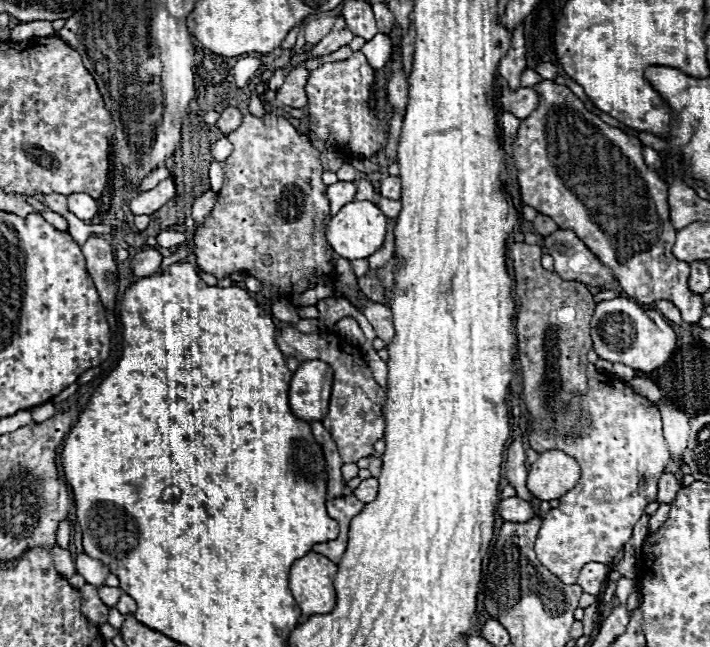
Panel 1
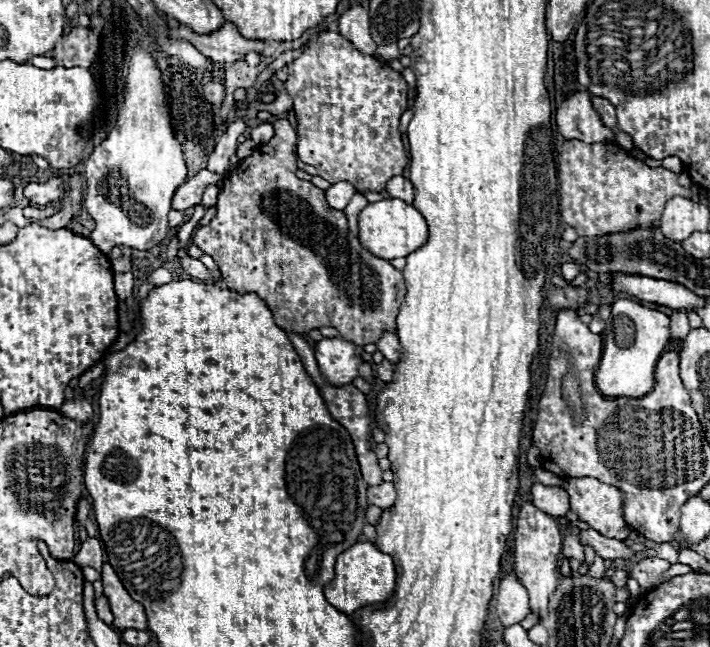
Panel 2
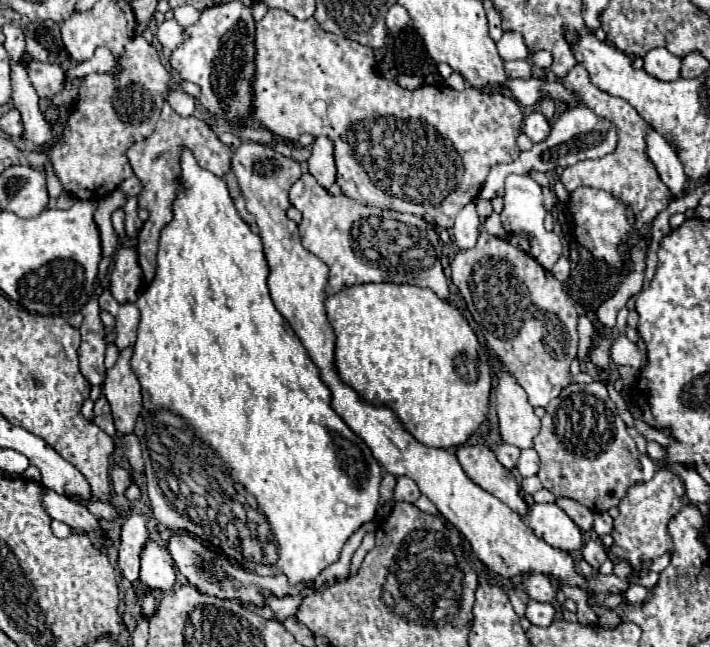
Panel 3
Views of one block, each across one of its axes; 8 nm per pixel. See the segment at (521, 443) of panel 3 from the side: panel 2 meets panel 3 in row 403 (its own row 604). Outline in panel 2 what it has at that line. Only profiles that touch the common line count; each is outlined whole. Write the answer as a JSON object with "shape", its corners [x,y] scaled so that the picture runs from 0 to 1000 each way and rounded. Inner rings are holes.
{"shape":[[[724,884],[715,887],[704,900],[701,921],[699,921],[699,946],[701,946],[701,955],[710,968],[732,964],[746,949],[744,915],[735,906],[735,900],[730,900]]]}

